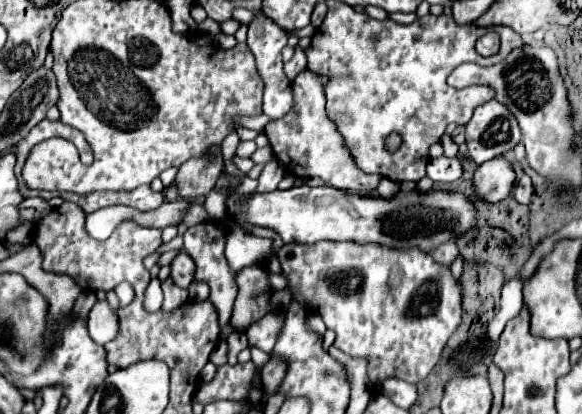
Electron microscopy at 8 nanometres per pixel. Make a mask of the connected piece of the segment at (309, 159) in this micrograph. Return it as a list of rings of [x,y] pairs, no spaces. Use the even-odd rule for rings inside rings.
[[[309,69],[301,71],[293,79],[295,89],[295,109],[283,117],[283,121],[269,121],[265,127],[265,135],[273,147],[275,159],[281,163],[281,167],[295,177],[321,177],[325,185],[351,191],[351,193],[371,193],[377,183],[379,175],[367,175],[361,169],[357,169],[351,161],[351,155],[347,149],[343,149],[343,141],[331,123],[331,119],[325,113],[325,93],[323,87],[327,83],[327,77],[317,75]]]

